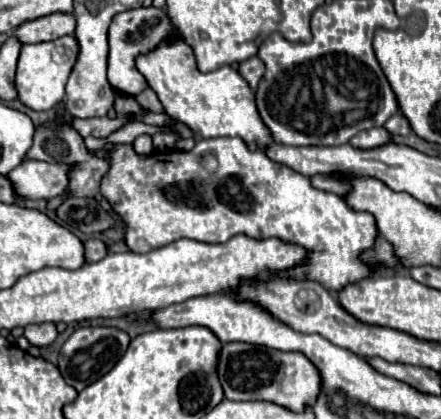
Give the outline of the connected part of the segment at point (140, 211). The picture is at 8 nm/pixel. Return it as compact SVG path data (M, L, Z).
M201 138L189 152L171 150L169 162L167 154L163 152L137 154L133 144L117 144L105 154L105 160L111 164L111 168L107 170L107 176L103 176L99 192L109 200L115 214L121 216L125 244L131 252L149 252L179 238L227 242L235 234L245 234L255 240L263 236L261 240L279 238L287 244L303 246L307 250L305 264L291 268L291 272L283 272L283 276L293 280L313 280L331 292L339 292L347 284L357 284L377 270L369 262L361 260L361 254L371 250L379 236L375 218L369 212L351 210L343 198L333 192L313 188L307 176L287 168L285 164L269 160L265 152L249 152L247 144L239 138Z

